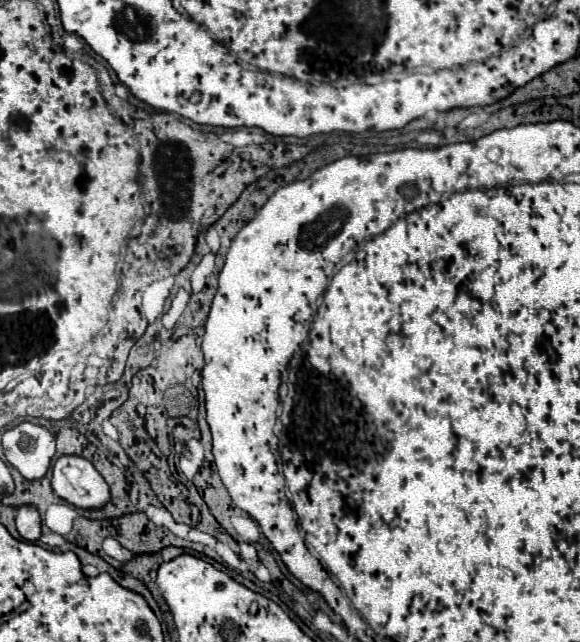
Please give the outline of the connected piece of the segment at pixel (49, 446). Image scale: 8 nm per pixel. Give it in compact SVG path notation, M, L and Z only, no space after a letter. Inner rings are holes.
M22 422L4 432L2 438L6 460L26 478L40 480L54 458L54 436L40 424Z

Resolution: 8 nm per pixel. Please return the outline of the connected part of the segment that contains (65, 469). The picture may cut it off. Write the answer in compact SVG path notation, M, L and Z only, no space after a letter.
M60 456L52 468L52 490L56 496L82 510L100 510L110 500L110 488L90 460L82 456Z

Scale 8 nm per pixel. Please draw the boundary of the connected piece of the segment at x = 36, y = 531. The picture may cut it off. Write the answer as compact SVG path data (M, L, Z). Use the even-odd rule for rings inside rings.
M20 506L16 514L16 528L26 542L38 542L42 534L42 522L36 508Z

